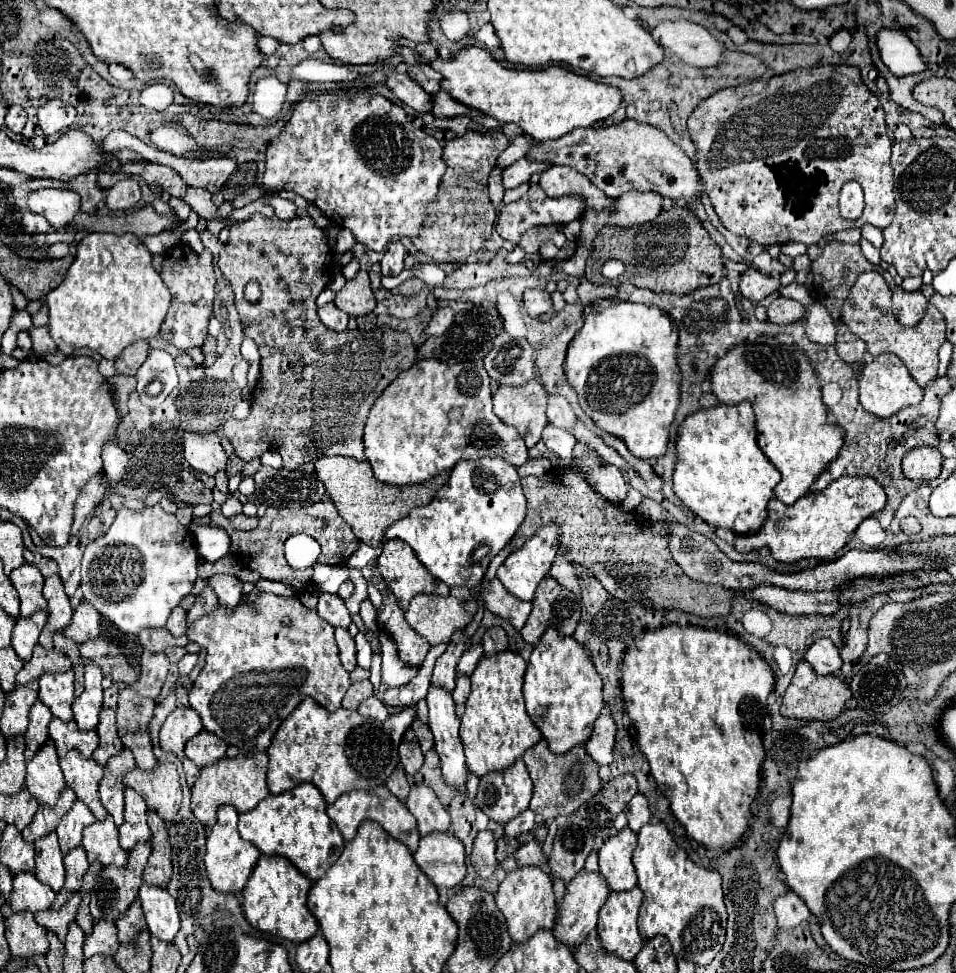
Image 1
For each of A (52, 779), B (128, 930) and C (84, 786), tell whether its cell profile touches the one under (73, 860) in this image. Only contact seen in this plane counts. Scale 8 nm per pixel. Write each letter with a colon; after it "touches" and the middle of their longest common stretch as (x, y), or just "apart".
A: apart
B: apart
C: apart

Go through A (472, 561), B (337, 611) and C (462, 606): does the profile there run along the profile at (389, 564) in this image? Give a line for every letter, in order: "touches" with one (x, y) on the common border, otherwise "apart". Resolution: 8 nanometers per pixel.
A: touches (419, 560)
B: apart
C: touches (427, 593)

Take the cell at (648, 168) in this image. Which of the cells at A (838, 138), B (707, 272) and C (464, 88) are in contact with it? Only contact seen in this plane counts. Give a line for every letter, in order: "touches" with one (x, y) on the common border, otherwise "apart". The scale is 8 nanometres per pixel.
A: touches (696, 170)
B: touches (682, 206)
C: touches (567, 132)

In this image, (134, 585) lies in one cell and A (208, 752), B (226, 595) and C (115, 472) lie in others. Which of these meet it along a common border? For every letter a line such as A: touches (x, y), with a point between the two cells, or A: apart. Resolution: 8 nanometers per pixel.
A: apart
B: touches (193, 585)
C: apart

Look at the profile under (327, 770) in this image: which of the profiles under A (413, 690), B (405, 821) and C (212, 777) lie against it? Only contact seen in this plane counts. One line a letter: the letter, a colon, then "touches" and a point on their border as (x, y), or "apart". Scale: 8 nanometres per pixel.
A: touches (403, 708)
B: touches (355, 790)
C: touches (266, 773)

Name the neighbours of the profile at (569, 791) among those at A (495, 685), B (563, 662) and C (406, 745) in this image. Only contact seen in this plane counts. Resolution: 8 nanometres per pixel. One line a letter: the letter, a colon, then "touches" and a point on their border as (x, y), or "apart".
A: touches (530, 747)
B: touches (558, 753)
C: apart

